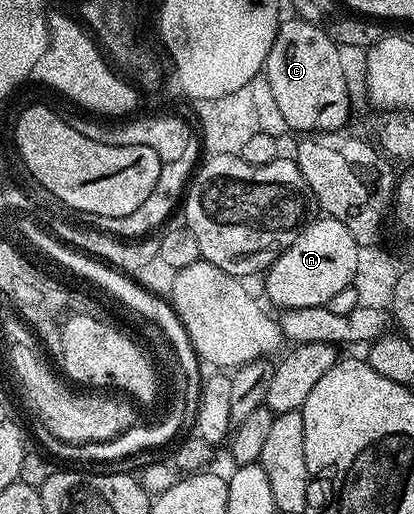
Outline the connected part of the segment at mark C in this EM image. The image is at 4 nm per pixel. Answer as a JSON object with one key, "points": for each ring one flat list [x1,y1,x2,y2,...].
{"points":[[297,16,281,21,276,28,274,44,270,44,270,52,264,61,263,72,269,77,271,93,275,97,279,111,286,120,289,131,300,130,301,135,321,134,331,130,343,131,352,114,352,98,348,95,348,74,344,71,344,62,340,59,342,53,323,25,307,22]]}

